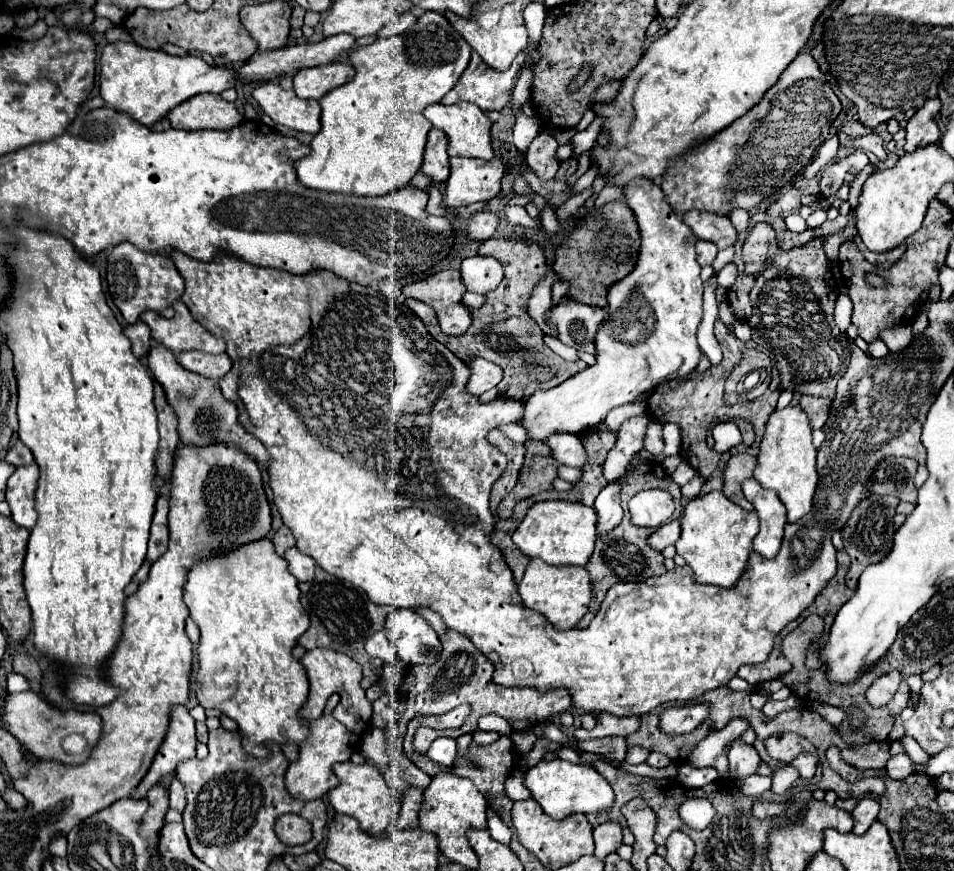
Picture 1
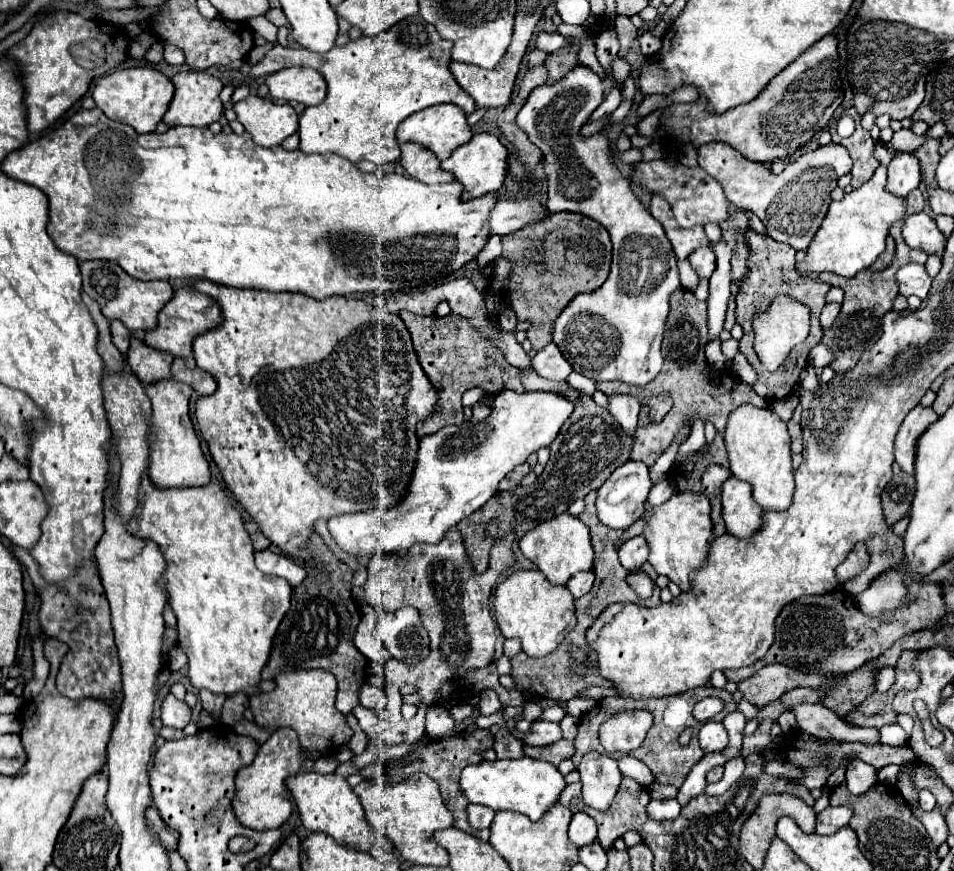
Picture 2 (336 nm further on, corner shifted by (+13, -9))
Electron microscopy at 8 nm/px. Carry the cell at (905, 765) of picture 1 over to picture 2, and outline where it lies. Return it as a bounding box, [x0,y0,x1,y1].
[845,759,877,795]

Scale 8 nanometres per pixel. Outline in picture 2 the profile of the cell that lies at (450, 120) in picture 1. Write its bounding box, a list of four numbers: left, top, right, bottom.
[397,105,473,161]

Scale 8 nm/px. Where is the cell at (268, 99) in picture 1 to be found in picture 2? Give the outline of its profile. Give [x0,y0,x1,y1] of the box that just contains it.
[233,95,297,147]

